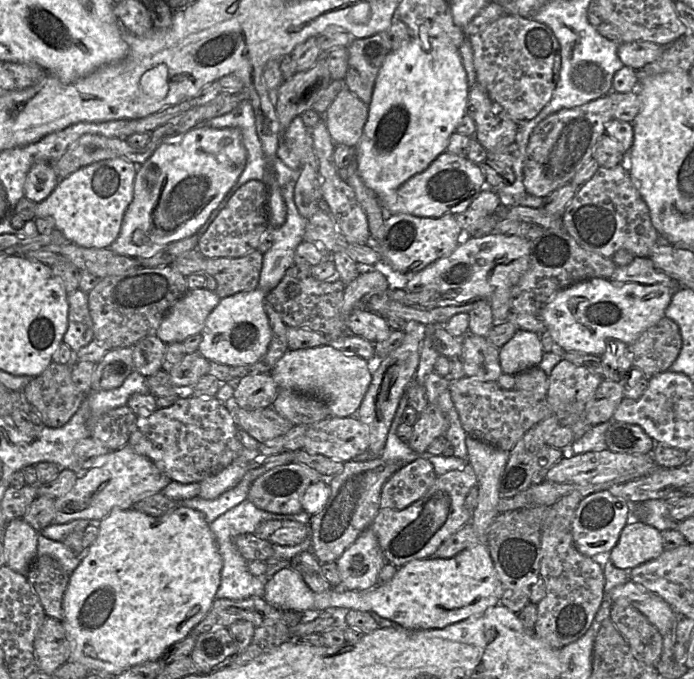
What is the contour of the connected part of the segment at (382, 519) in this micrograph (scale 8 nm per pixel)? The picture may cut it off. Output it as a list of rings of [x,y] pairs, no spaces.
[[[470,464],[436,478],[433,486],[417,501],[403,510],[380,509],[370,525],[386,561],[397,568],[406,563],[432,557],[441,544],[470,522],[472,513],[465,507],[465,498],[477,485]]]

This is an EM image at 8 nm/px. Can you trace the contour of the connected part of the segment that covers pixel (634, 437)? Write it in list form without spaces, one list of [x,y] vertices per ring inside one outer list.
[[[612,421],[606,435],[608,450],[622,454],[651,453],[655,441],[638,425]]]

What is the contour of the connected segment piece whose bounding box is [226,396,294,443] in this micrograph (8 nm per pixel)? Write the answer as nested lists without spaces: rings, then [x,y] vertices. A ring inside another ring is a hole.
[[[233,396],[227,402],[226,409],[230,412],[236,426],[246,431],[259,443],[284,435],[294,426],[271,407],[255,410],[242,409]]]

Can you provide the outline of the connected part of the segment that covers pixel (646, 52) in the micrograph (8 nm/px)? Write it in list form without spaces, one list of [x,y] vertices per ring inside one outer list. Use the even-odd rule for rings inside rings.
[[[647,41],[618,44],[617,55],[625,66],[637,71],[657,60],[669,45],[659,45]]]

